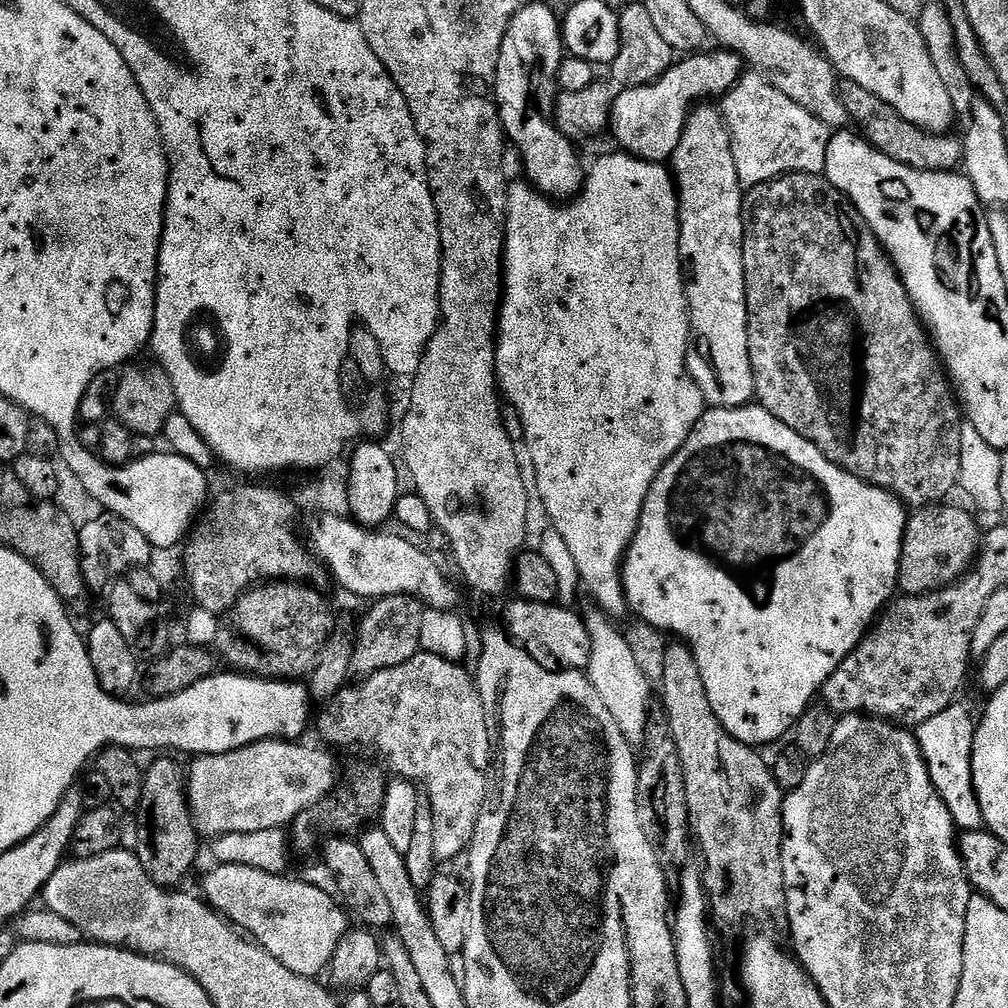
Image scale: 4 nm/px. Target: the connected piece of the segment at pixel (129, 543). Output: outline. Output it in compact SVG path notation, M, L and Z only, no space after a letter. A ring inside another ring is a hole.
M112 512L99 515L93 520L86 521L85 524L81 523L78 528L82 574L89 589L92 590L107 589L113 582L119 581L121 577L131 572L133 568L143 568L150 564L154 551L146 534L142 534L138 526L126 522L126 518L118 518Z

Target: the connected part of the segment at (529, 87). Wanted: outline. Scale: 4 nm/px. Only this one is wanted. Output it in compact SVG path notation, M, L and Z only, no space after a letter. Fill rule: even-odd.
M525 3L516 11L504 35L496 71L496 106L500 109L500 122L507 139L516 143L520 156L524 159L527 183L549 198L572 198L579 193L586 179L586 164L576 157L576 148L569 137L561 134L554 119L554 109L558 99L560 64L566 59L566 49L562 35L562 20L555 16L544 4Z

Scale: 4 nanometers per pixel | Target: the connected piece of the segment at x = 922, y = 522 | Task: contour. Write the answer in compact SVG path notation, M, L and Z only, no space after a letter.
M929 506L917 508L908 517L908 525L904 531L902 554L900 555L900 579L898 588L905 597L925 596L927 592L936 592L955 584L965 572L973 567L982 548L982 528L976 525L977 517L971 511L963 512L960 508L944 508L948 506Z

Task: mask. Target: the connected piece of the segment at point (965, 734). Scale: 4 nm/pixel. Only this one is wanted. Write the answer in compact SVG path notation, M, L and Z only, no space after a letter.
M953 702L946 706L946 710L942 710L942 714L926 718L926 722L922 722L920 727L915 729L914 735L920 744L920 753L924 756L930 778L942 802L946 802L946 810L950 810L957 829L979 832L985 827L985 823L972 781L972 747L977 721L974 716L972 720L971 710L960 703Z

